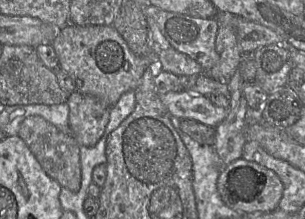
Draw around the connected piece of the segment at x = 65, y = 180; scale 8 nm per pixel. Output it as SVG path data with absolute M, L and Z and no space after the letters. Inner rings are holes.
M29 116L21 123L17 134L29 147L46 174L61 187L77 192L81 186L80 146L71 134L66 134L43 117Z

